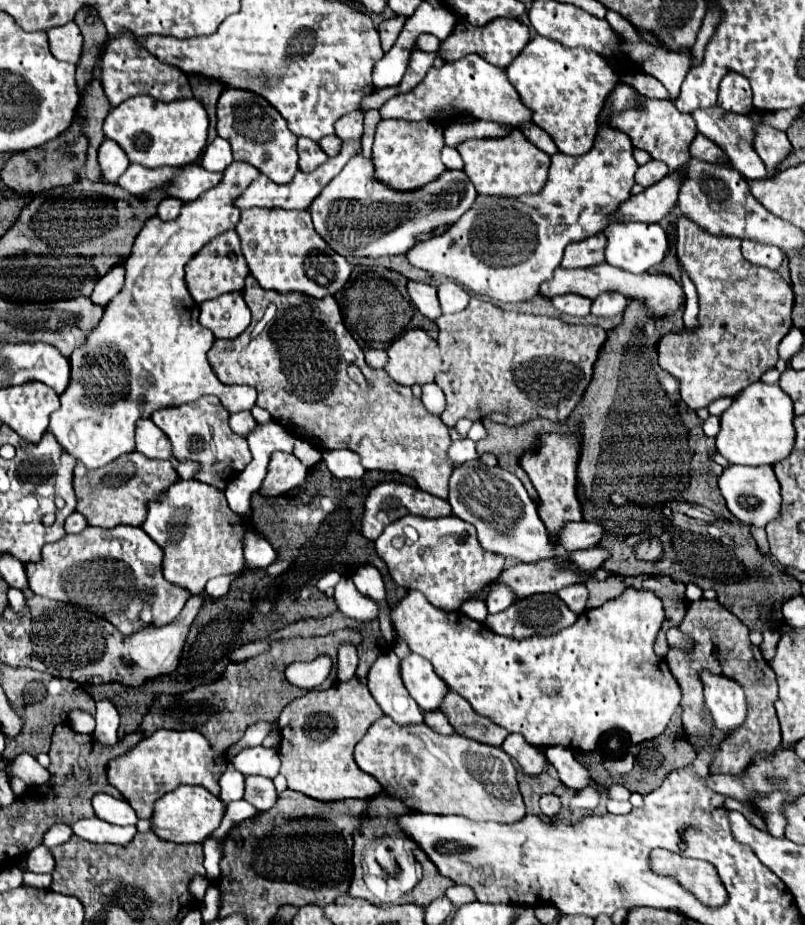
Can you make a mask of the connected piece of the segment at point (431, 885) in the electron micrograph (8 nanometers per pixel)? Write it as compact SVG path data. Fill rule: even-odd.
M415 842L411 844L411 852L415 854L415 858L417 858L417 860L421 862L421 866L423 866L423 878L421 878L419 884L407 894L407 900L413 902L413 904L417 904L417 906L427 906L427 904L431 904L433 900L441 898L441 896L445 894L445 890L447 890L449 886L453 886L453 880L441 876L439 870L437 870L437 866L429 860L427 854L423 854L423 850L421 850Z

